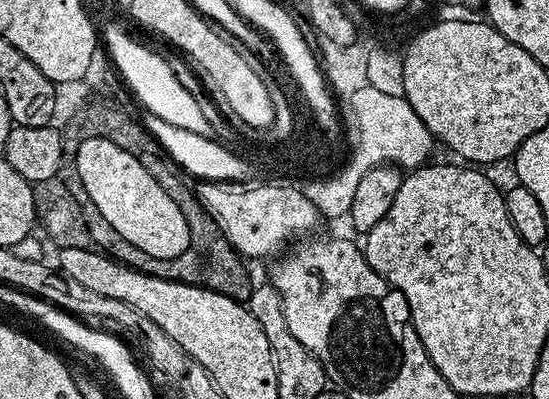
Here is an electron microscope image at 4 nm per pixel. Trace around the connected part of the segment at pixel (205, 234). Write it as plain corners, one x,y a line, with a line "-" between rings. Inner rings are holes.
104,221
102,227
91,227
91,230
94,231
94,238
105,244
105,254
109,255
111,259
117,259
126,267
168,281
176,281
193,287
205,287
208,291
215,291
224,297
235,299
237,303
243,305
250,302
250,294
253,293
256,283
255,280
250,280
250,271
246,268
247,260
239,255
238,250
231,245
228,237
224,237
224,233
219,227
210,227
210,223
206,223
206,231
194,231
188,249
184,249
184,253
180,253
180,257
171,259
152,257
134,250
134,247
122,242
122,237
114,233
114,229
112,229
112,225
108,225
108,221

